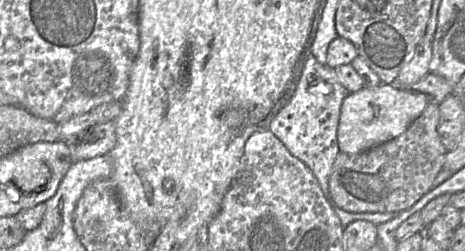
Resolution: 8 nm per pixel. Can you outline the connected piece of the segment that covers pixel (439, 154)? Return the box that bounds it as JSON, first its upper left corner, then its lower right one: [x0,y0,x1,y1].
[329,103,448,213]

